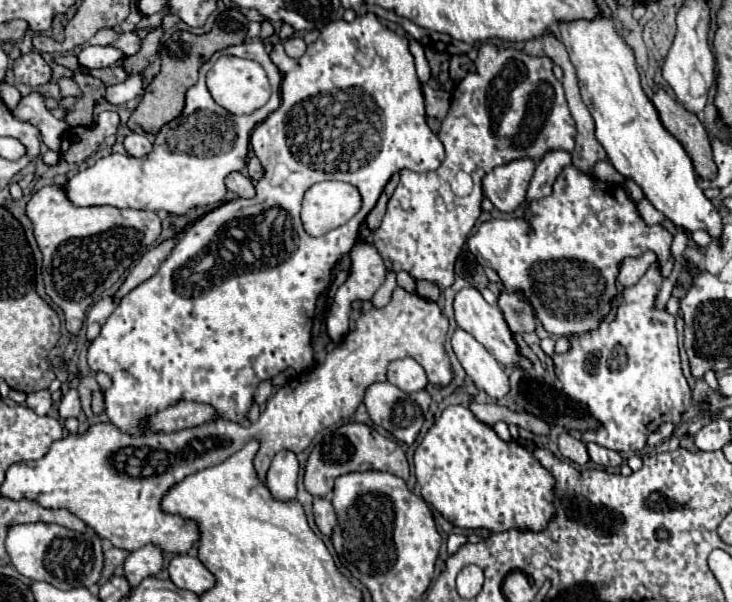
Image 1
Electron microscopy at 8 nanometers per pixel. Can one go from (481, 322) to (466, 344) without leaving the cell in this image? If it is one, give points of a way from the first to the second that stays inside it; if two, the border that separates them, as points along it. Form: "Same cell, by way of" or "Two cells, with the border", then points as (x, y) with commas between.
Two cells, with the border (458, 327), (470, 333), (508, 371)

